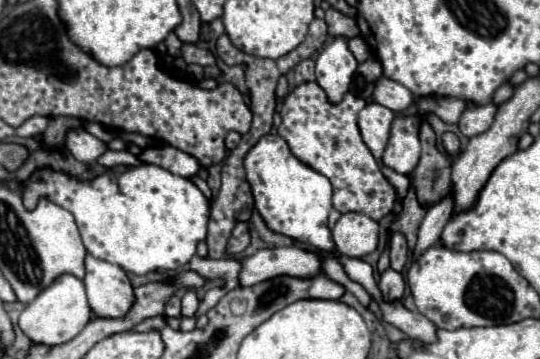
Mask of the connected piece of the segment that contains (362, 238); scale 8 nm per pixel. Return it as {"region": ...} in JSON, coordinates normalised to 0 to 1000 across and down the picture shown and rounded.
{"region":[[[641,591],[630,602],[615,641],[622,696],[648,719],[667,719],[696,696],[704,630],[678,596]]]}

